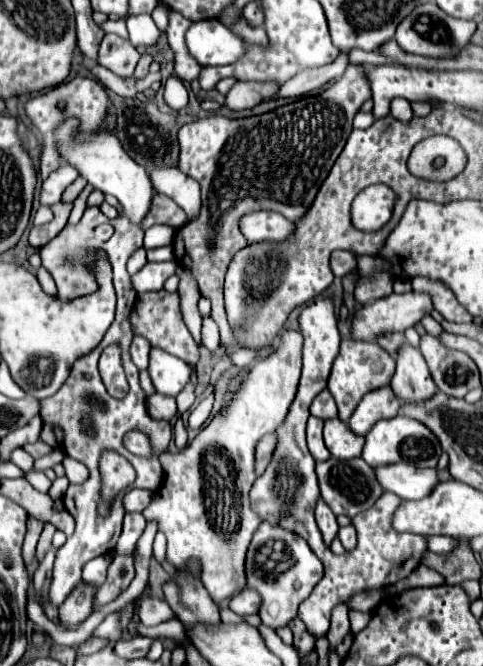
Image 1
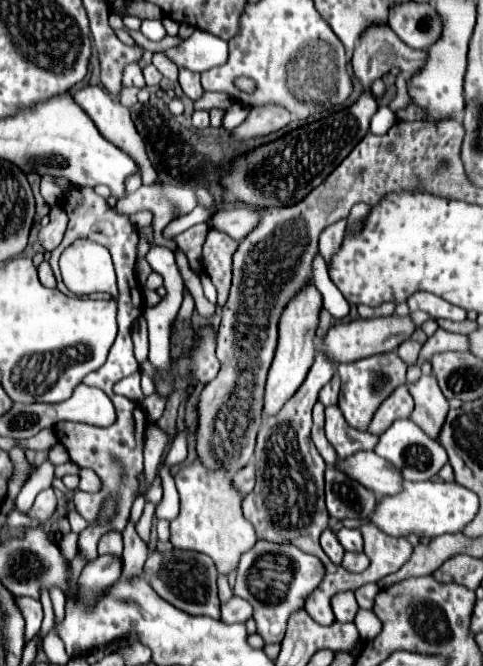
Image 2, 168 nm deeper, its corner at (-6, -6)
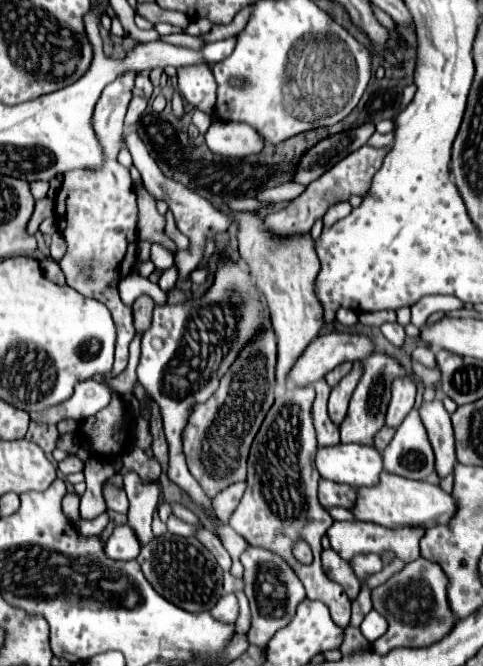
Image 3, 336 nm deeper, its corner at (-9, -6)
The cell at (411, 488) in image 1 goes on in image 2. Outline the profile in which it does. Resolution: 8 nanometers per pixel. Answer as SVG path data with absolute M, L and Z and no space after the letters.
M357 453L357 457L349 457L349 461L339 461L339 467L349 473L349 477L357 477L361 485L373 489L379 497L401 493L403 475L397 467L389 465L389 461L371 453Z

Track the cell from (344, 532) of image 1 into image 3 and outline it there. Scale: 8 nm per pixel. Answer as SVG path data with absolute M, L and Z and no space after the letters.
M336 521L328 529L328 541L330 547L344 559L352 561L356 555L366 555L366 553L394 553L394 557L402 559L404 563L414 561L420 557L420 539L424 537L426 529L424 527L398 527L398 529L388 529L376 523L364 523L364 521Z

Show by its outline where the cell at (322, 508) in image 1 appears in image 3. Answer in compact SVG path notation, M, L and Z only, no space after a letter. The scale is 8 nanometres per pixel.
M332 549L322 551L322 569L334 583L340 583L344 587L344 591L348 593L350 599L354 599L360 593L360 581L356 577L354 569L342 557L336 557L336 553L332 553Z

